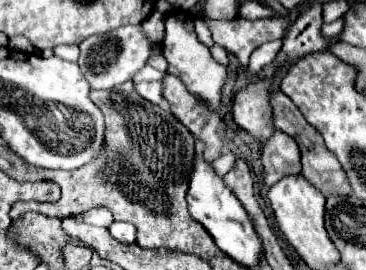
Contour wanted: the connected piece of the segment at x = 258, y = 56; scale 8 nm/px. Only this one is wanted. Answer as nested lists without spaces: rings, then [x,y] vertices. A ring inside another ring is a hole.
[[[274,40],[274,42],[268,44],[268,46],[256,48],[256,50],[252,52],[252,56],[250,56],[250,64],[248,64],[248,68],[246,68],[246,74],[248,74],[248,76],[258,76],[258,72],[260,72],[264,66],[268,66],[270,62],[276,60],[280,48],[282,48],[282,42],[280,42],[280,40]]]

